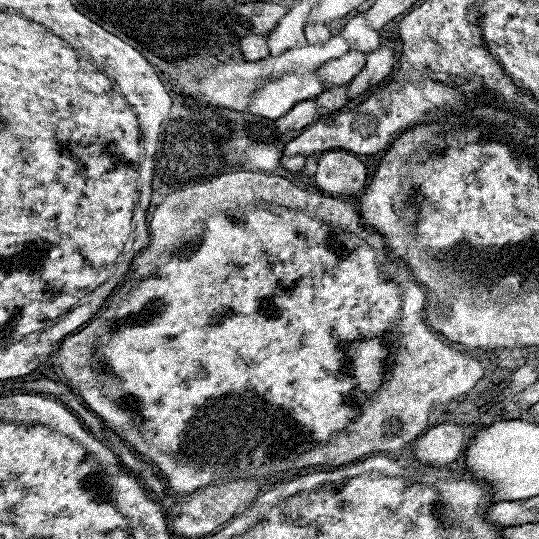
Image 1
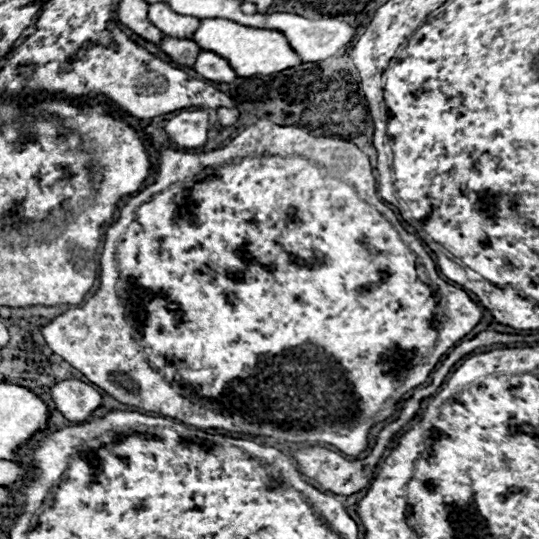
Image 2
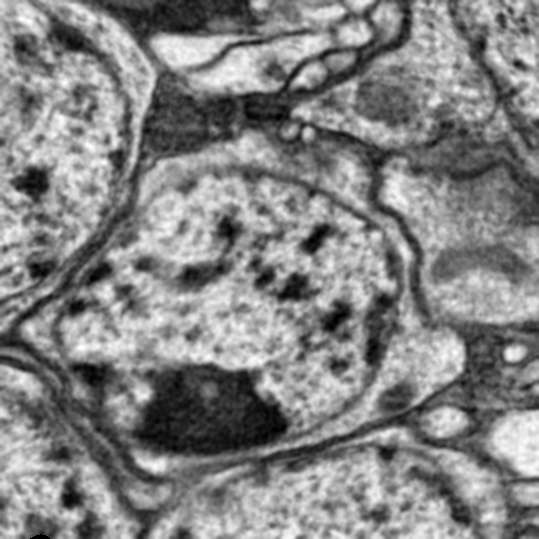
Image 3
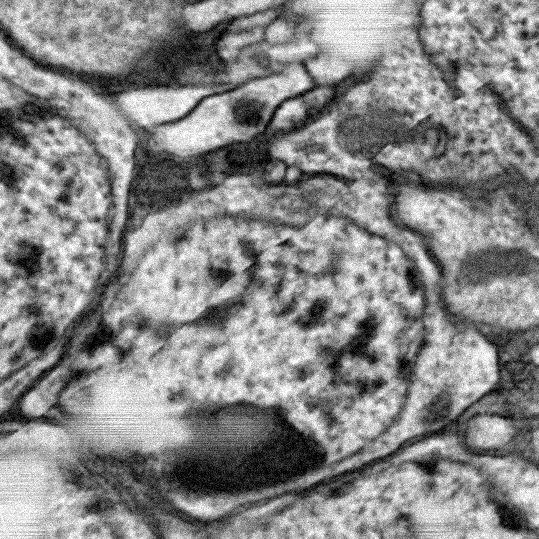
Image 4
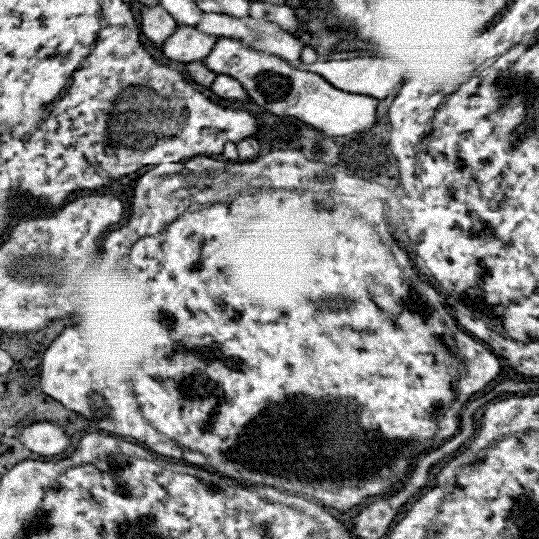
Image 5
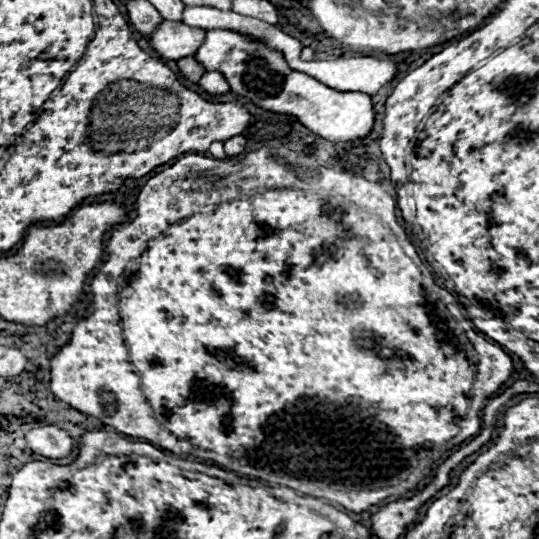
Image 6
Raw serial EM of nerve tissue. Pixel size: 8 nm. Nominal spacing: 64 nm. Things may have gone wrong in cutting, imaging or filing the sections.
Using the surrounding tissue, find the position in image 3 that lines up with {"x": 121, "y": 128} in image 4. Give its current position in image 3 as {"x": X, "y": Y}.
{"x": 143, "y": 67}

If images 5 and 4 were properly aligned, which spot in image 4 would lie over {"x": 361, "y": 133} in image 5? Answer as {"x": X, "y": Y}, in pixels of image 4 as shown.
{"x": 163, "y": 161}

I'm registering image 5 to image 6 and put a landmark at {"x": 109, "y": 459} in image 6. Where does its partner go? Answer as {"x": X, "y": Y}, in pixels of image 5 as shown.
{"x": 98, "y": 458}

